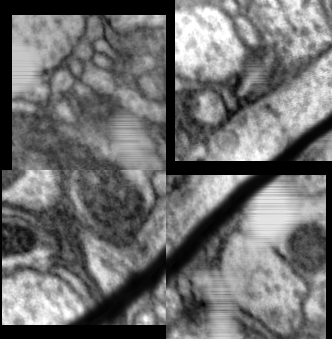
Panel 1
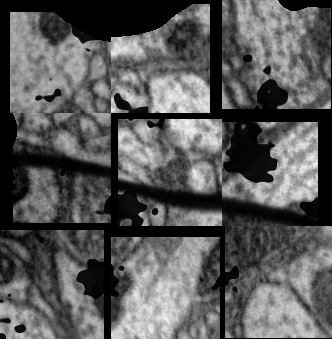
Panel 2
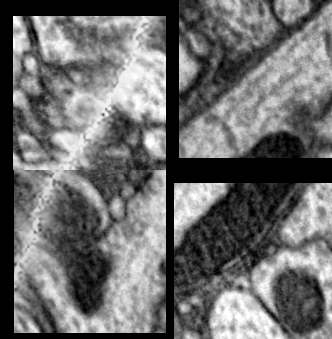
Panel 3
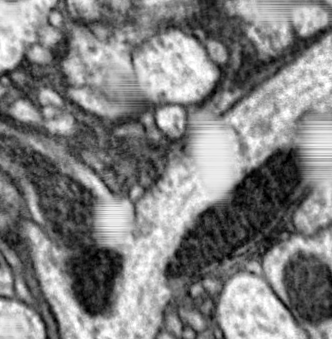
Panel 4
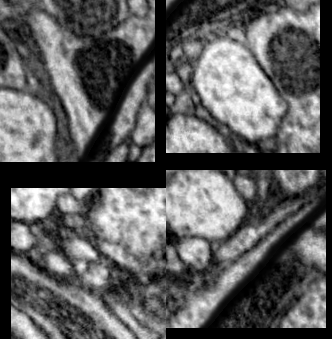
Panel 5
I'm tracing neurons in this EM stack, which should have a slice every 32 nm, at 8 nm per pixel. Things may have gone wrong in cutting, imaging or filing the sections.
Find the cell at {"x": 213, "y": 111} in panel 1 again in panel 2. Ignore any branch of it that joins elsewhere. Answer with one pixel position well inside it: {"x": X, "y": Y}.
{"x": 201, "y": 177}

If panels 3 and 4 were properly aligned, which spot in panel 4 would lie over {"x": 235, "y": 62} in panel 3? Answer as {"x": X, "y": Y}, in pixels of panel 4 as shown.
{"x": 251, "y": 72}

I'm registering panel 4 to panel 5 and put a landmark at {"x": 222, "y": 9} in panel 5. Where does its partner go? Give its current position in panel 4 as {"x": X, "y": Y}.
{"x": 240, "y": 244}

